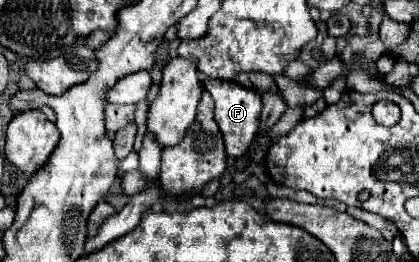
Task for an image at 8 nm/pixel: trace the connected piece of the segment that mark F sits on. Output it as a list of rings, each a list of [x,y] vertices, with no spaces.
[[[203,77],[203,85],[215,99],[215,121],[219,125],[219,131],[223,133],[227,155],[235,157],[235,159],[243,157],[247,153],[249,145],[253,143],[253,137],[259,129],[259,115],[263,109],[261,97],[255,91],[237,85],[235,81],[217,81],[211,77]]]

